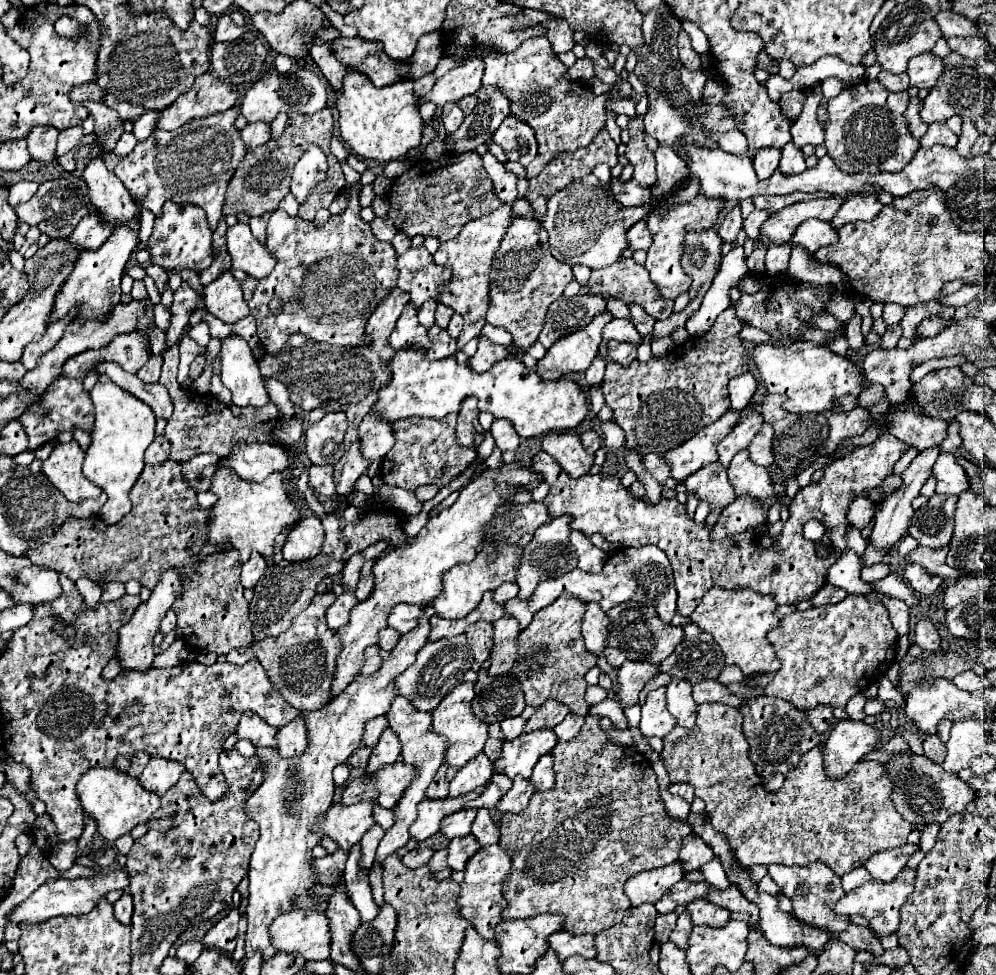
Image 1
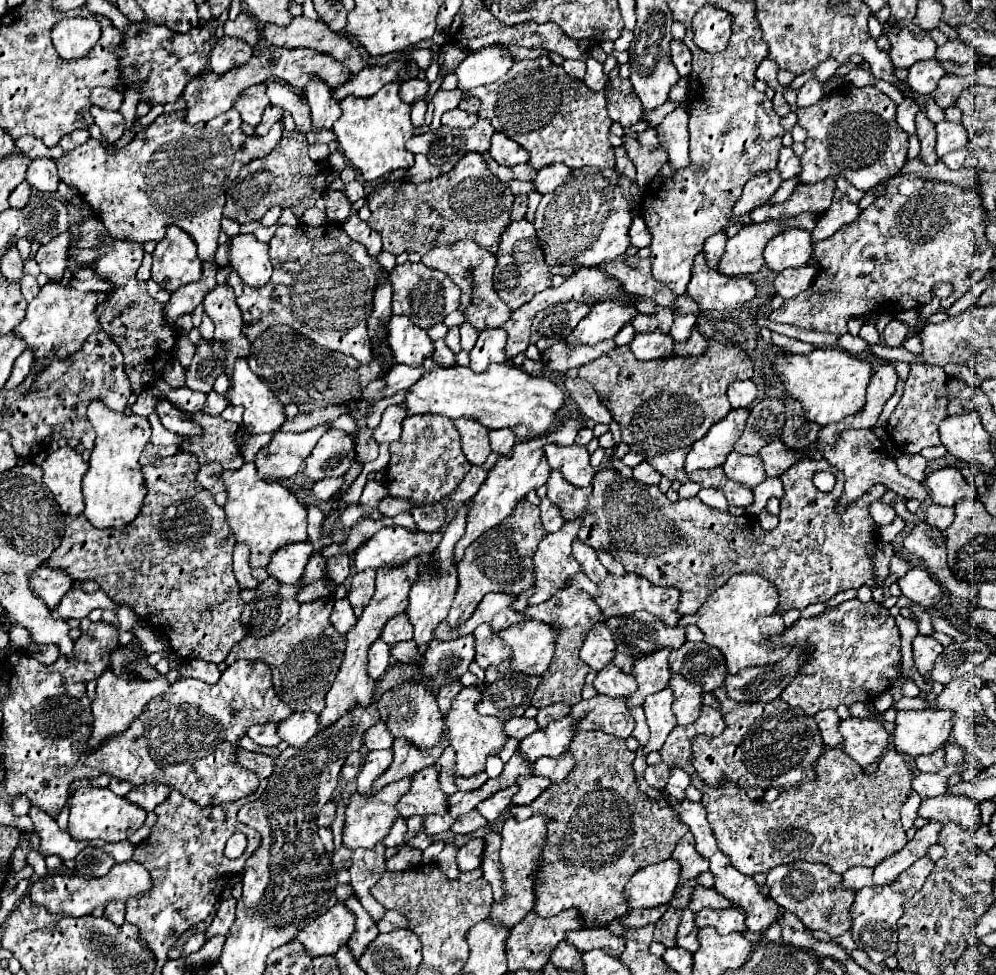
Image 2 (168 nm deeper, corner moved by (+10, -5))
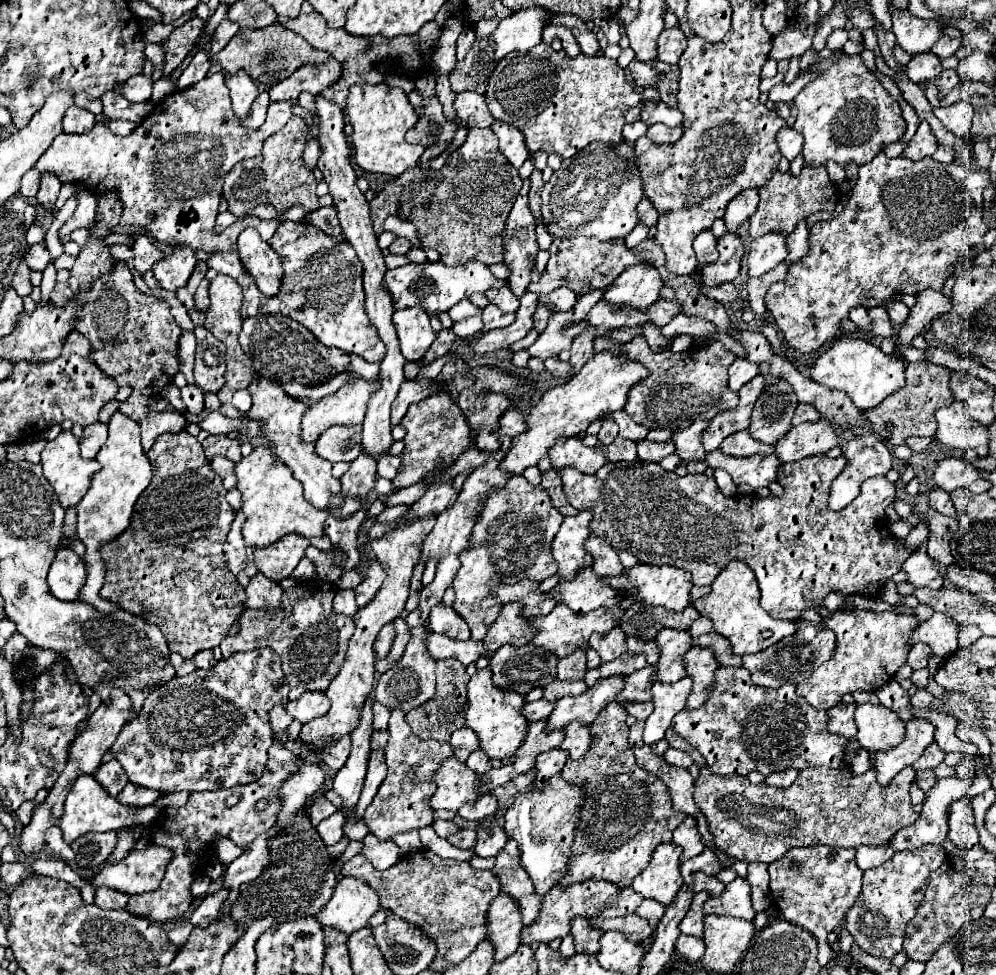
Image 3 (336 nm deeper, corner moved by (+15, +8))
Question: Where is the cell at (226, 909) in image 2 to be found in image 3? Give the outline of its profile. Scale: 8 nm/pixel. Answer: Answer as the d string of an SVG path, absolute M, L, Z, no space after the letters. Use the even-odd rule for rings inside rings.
M265 832L265 836L259 836L235 862L231 862L225 870L225 874L221 876L221 886L227 890L237 890L243 882L255 880L261 874L261 868L265 868L267 860L269 860L269 852L265 848L269 838L269 832Z

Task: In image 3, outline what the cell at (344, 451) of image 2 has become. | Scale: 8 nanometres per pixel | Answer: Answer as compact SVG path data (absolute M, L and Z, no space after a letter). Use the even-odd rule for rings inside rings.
M331 426L315 442L317 456L329 462L351 462L361 452L361 426Z

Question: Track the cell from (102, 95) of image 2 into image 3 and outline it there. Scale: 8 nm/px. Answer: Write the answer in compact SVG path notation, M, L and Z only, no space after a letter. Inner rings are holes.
M137 74L137 76L131 76L129 80L125 80L123 84L117 84L115 92L125 96L129 102L145 102L151 98L151 88L153 88L151 78Z

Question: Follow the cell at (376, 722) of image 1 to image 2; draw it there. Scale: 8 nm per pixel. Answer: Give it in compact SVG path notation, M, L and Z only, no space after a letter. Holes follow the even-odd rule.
M382 721L372 725L364 735L364 743L368 749L390 749L392 741L394 741L394 737L390 737L390 731L386 729L386 725Z

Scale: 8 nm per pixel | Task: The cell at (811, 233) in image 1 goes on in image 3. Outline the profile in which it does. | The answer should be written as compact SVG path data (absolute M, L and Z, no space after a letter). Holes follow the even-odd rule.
M769 232L761 238L755 238L747 254L749 276L761 276L769 272L785 258L787 258L787 234L785 232Z

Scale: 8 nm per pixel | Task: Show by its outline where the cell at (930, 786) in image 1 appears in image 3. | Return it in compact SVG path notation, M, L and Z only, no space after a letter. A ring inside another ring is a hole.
M969 796L955 800L949 808L949 840L959 848L971 848L979 842Z

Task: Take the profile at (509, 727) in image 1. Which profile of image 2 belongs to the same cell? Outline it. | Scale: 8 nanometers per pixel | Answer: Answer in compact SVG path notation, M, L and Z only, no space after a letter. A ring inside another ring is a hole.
M512 717L512 719L506 721L504 731L506 731L508 737L514 737L514 739L522 741L530 733L538 731L538 723L536 723L536 719L528 719L528 717Z

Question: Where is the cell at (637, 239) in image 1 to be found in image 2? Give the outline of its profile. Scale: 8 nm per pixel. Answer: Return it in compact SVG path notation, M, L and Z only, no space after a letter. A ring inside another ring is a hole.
M640 215L634 217L630 227L630 241L634 247L648 247L650 245L650 231L646 229L646 223L640 219Z

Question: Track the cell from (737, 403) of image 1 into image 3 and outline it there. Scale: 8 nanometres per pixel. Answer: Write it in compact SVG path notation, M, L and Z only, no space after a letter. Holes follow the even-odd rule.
M737 358L731 366L729 366L729 388L733 392L739 392L739 388L747 382L751 382L755 376L759 374L757 364L749 364L745 358Z

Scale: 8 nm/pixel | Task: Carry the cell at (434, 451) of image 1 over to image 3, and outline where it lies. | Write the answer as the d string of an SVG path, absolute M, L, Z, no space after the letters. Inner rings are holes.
M443 392L431 394L425 400L413 404L407 414L401 420L401 426L407 430L403 442L403 458L401 458L401 468L397 470L397 476L391 480L395 490L409 488L415 482L423 480L429 472L435 472L441 464L455 464L459 456L471 448L471 436L469 436L469 424L461 410L457 408L455 400L451 396L445 396Z

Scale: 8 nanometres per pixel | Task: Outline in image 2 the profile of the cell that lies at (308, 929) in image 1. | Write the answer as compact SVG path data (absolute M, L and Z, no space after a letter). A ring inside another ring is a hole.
M336 903L328 913L324 913L318 921L304 927L296 941L300 941L312 957L318 955L334 955L338 945L346 945L350 933L354 933L356 917L346 909L344 903Z

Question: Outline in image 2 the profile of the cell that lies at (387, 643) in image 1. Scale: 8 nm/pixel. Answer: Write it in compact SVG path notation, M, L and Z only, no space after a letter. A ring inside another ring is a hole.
M414 641L392 645L392 657L400 663L412 663L412 665L422 665L424 661L424 655L418 653L418 645L414 645Z

